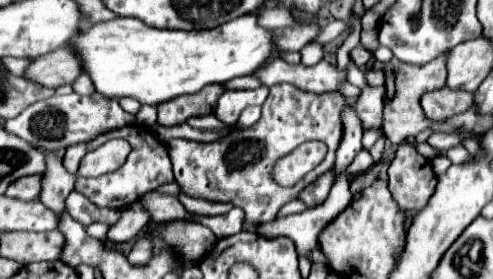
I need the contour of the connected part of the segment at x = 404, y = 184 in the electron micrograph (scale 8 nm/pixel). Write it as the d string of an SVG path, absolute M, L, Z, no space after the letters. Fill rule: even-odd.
M402 144L396 158L388 166L388 186L404 212L418 212L424 208L436 188L436 174L430 160L420 156L412 144Z

